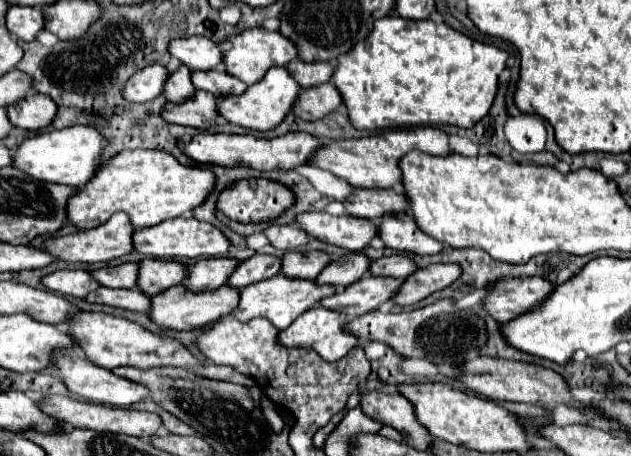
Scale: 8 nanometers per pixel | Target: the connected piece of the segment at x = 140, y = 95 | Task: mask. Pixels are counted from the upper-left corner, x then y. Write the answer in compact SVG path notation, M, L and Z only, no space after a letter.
M149 65L149 67L137 71L131 77L131 81L127 81L127 85L123 89L123 97L127 97L127 101L131 101L131 103L151 101L163 93L163 85L169 75L171 75L171 71L167 67Z

